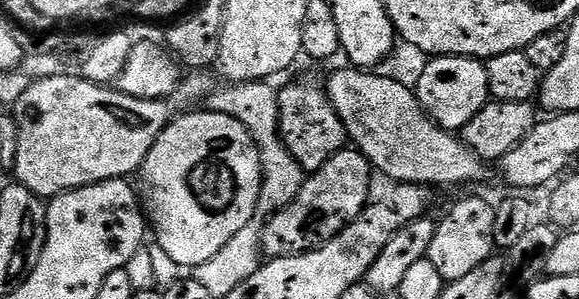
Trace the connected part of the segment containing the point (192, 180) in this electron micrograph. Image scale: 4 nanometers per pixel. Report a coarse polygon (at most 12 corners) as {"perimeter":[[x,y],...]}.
{"perimeter":[[190,110],[141,166],[157,247],[183,270],[258,209],[262,158],[235,116]]}

